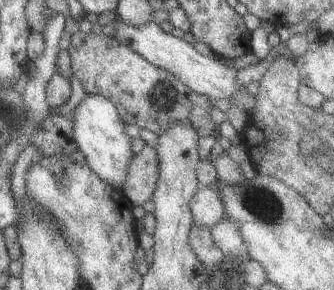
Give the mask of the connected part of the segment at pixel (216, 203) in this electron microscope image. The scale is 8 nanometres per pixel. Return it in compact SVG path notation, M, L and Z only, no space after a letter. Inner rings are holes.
M205 187L197 191L189 201L189 211L191 211L193 227L207 231L211 231L211 227L223 219L223 205L213 187Z

